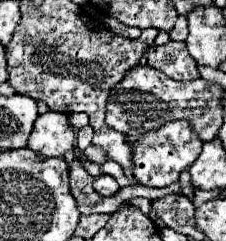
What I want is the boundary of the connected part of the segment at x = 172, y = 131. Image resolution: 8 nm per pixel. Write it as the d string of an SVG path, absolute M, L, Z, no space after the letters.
M174 120L166 126L148 132L142 136L142 140L132 144L132 158L134 158L134 170L140 170L140 176L144 178L146 186L164 188L174 182L178 182L178 176L182 170L194 164L202 150L202 142L198 140L198 134L190 128L186 120Z

